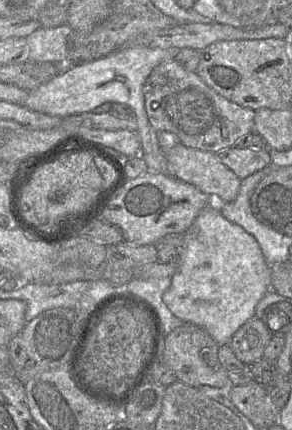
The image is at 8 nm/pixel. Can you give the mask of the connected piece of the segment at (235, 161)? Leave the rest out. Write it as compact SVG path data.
M230 147L215 154L241 180L271 164L268 149L253 150Z

